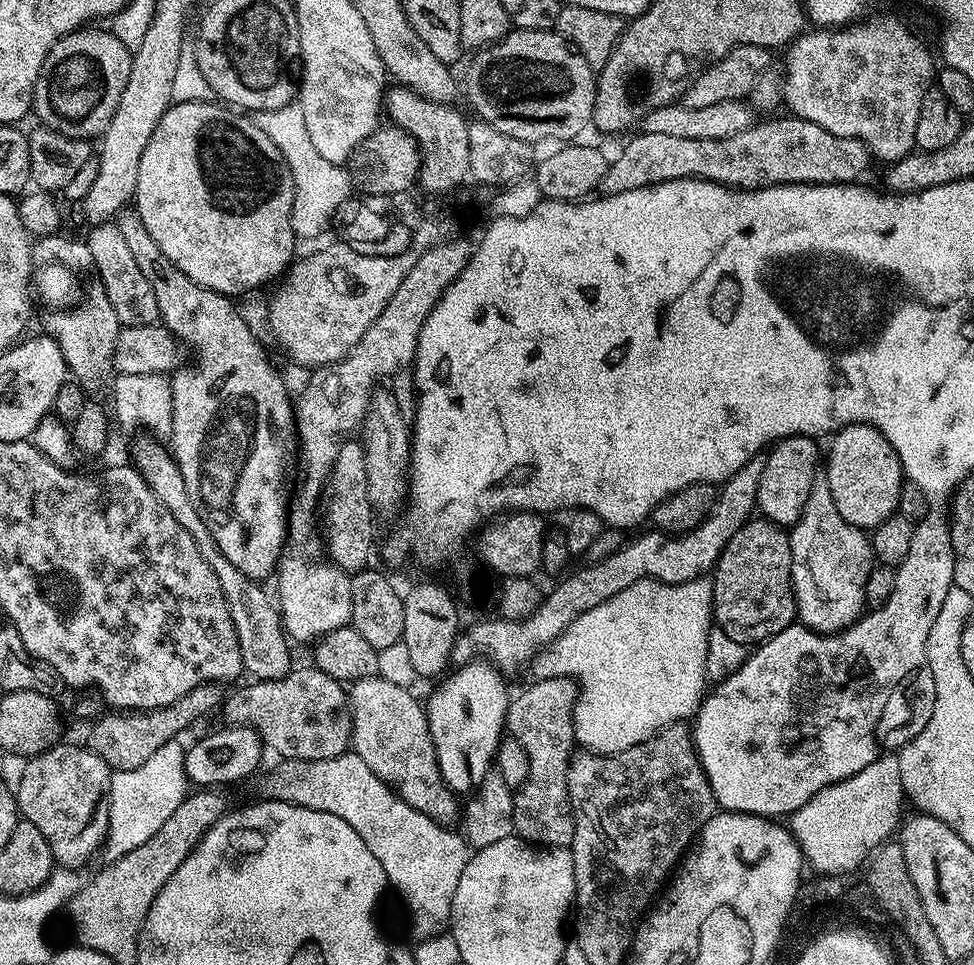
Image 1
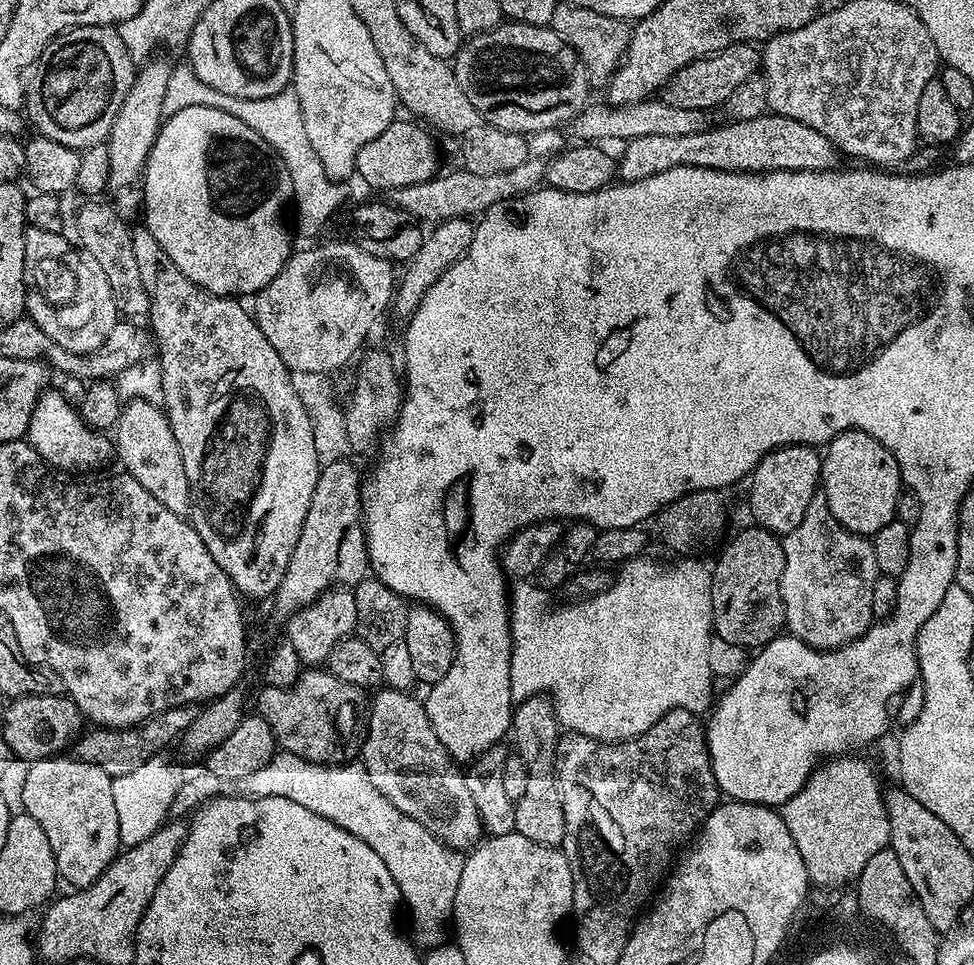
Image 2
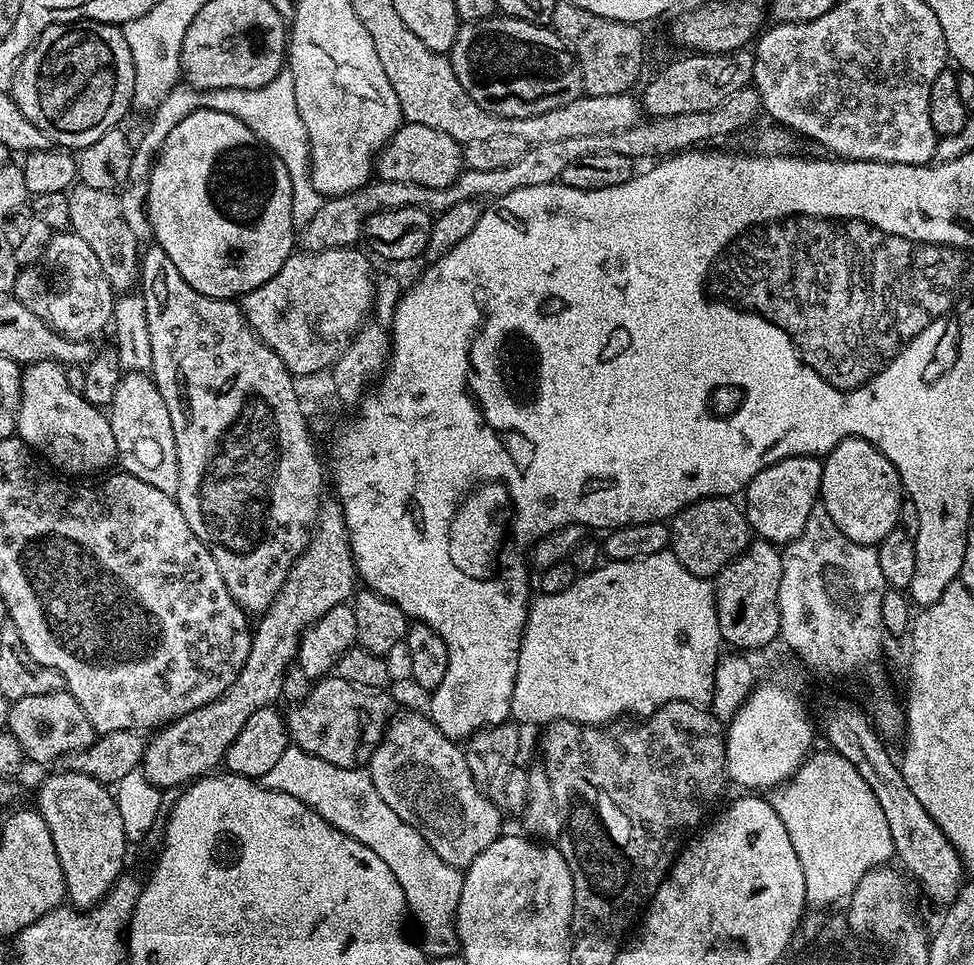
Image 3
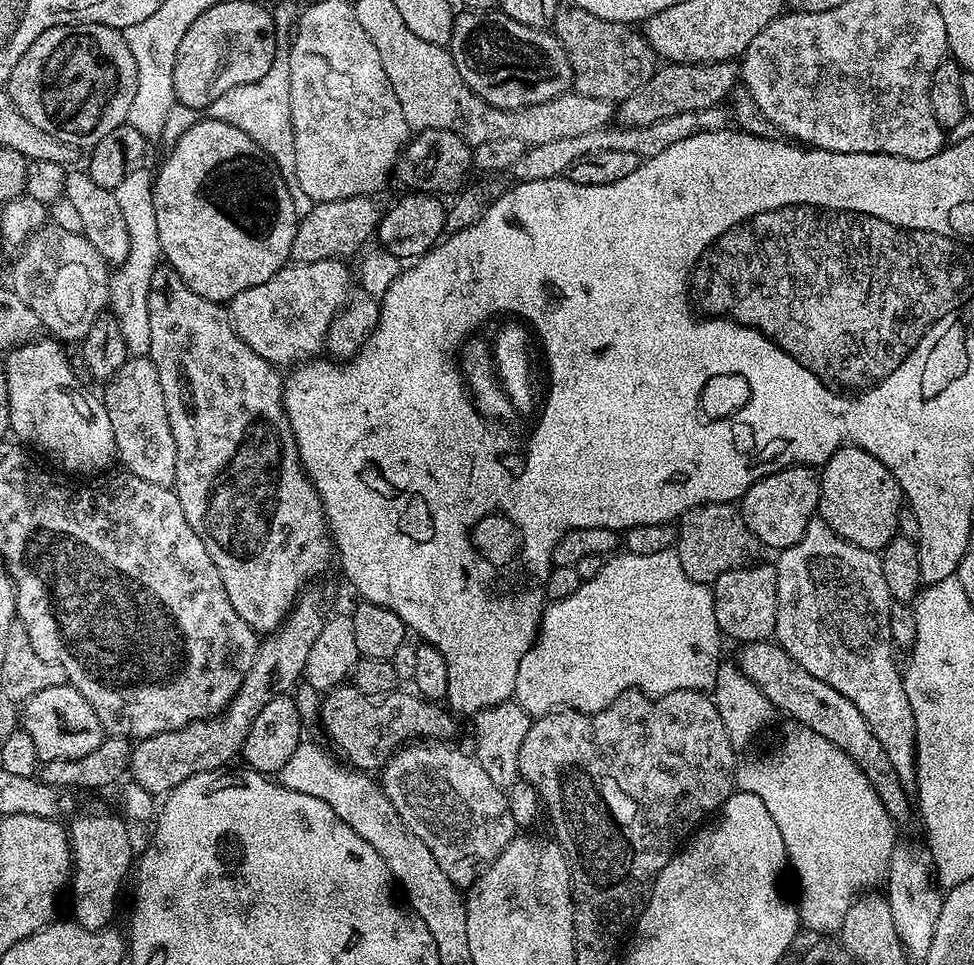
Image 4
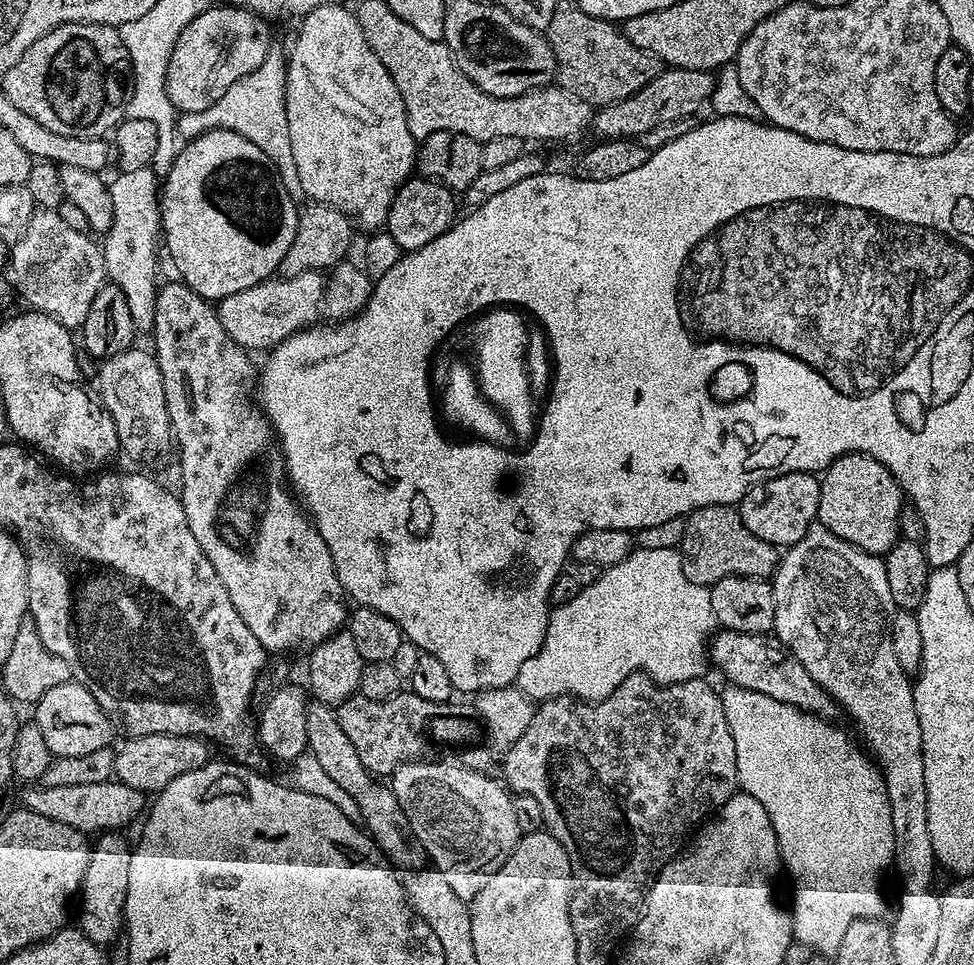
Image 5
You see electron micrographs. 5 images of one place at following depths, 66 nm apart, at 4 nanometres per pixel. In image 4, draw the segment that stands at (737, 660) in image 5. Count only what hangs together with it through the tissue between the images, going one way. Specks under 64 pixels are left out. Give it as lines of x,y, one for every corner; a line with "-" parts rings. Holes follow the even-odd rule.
771,639
745,644
739,650
741,652
738,663
741,670
746,674
746,678
750,678
758,686
758,690
762,690
765,698
772,703
773,709
780,711
781,708
786,715
796,719
795,723
799,727
814,730
814,734
822,734
822,738
834,742
838,750
850,754
862,774
870,778
874,792
878,794
882,806
886,806
886,814
890,814
892,821
900,822
911,812
913,815
914,804
910,799
909,789
905,788
898,778
894,766
890,766
886,750
882,750
878,738
874,738
874,730
866,726
866,718
862,718
858,706
854,706
850,698
838,694
834,686
826,686
822,678
814,678
810,670
802,670
802,666
798,666
798,662
794,662
790,654
786,654
786,650

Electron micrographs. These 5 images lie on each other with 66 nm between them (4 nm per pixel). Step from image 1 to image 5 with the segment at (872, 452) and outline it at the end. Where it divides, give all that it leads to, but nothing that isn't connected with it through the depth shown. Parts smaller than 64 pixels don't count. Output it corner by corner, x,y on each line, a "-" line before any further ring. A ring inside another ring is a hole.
851,452
838,459
825,468
820,481
820,497
818,498
817,521
830,530
838,538
858,546
863,552
873,554
883,554
891,550
896,545
900,536
900,509
905,507
906,497
900,491
900,483
874,458
870,458
861,452

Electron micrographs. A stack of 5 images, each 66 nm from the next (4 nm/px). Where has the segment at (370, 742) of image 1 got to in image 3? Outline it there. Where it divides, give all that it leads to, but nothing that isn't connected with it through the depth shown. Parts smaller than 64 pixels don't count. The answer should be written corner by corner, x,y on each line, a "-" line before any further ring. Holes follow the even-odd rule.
408,712
395,720
396,717
383,729
366,770
372,775
378,794
382,794
382,802
402,822
415,826
442,862
466,869
502,835
501,809
474,782
464,748
442,734
427,715

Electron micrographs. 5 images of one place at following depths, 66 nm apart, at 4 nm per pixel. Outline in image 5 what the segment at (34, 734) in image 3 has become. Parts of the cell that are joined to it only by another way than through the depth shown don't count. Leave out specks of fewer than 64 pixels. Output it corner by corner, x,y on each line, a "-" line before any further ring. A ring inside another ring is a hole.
73,679
62,682
62,686
54,686
52,689
46,690
46,694
42,694
42,698
35,701
34,708
36,708
34,723
42,732
42,739
52,751
53,757
94,754
94,750
102,750
113,743
111,741
112,732
114,733
112,721
108,719
102,706
98,706
94,694
90,694
90,690
86,690
86,686
76,683

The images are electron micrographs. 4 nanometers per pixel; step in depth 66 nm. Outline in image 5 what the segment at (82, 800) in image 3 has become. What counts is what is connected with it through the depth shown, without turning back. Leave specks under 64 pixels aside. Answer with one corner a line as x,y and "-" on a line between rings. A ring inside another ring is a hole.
105,832
95,837
91,845
92,853
90,862
86,868
86,874
80,883
78,893
78,904
80,900
80,921
78,927
81,932
90,938
90,942
101,946
109,946
116,939
121,939
124,927
124,903
126,902
126,886
130,886
130,858
132,857
132,848
123,840
120,832

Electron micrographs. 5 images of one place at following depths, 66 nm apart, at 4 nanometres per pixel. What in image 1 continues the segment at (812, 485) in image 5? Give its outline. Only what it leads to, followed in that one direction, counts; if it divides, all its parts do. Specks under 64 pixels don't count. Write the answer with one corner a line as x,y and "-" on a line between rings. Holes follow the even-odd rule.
785,436
767,449
756,495
756,507
763,519
781,526
791,526
802,518
802,506
806,506
810,486
818,478
816,463
822,460
822,448
820,452
816,444
819,443
810,436

